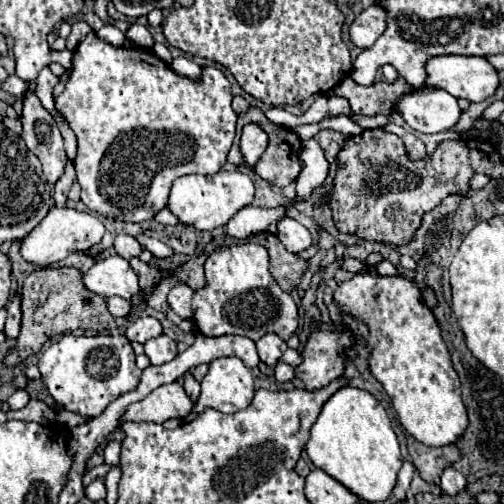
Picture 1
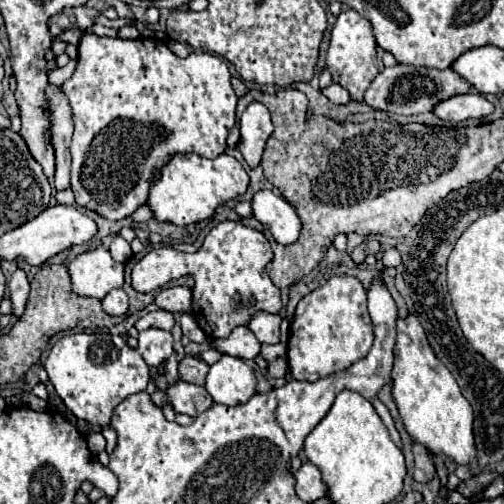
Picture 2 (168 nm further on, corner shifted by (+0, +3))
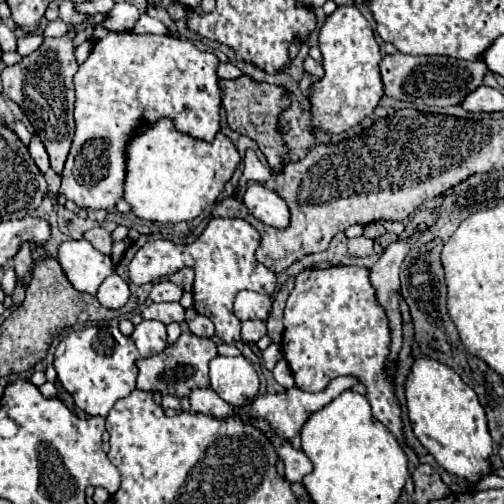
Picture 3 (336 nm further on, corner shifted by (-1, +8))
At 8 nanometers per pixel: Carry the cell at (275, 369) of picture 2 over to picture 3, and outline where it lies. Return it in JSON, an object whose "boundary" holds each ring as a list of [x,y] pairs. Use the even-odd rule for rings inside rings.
{"boundary":[[[270,344],[270,346],[264,350],[264,354],[262,354],[262,360],[264,360],[264,366],[266,366],[266,368],[274,368],[274,364],[276,364],[280,358],[282,358],[282,354],[280,354],[280,346],[278,346],[278,344]]]}

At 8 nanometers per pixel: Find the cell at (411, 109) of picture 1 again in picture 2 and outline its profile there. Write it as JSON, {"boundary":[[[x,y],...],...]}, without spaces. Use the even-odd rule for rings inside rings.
{"boundary":[[[465,93],[449,97],[447,101],[439,101],[439,105],[433,107],[435,117],[447,119],[453,123],[465,121],[465,119],[477,119],[483,115],[489,115],[493,111],[493,105],[479,93]]]}

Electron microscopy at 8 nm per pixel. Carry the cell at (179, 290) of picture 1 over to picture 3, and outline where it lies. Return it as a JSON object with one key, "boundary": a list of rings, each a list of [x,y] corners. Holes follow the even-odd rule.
{"boundary":[[[170,280],[156,282],[154,288],[150,290],[150,300],[152,302],[172,302],[172,300],[180,300],[180,296],[182,296],[182,288],[178,288]]]}

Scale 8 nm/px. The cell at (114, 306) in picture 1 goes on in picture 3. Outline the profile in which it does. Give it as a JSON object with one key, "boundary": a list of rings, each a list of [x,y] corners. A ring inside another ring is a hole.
{"boundary":[[[114,272],[110,274],[98,288],[96,292],[96,298],[102,306],[106,308],[112,308],[112,310],[118,310],[122,308],[126,302],[128,302],[128,296],[130,296],[130,290],[128,290],[128,284]]]}

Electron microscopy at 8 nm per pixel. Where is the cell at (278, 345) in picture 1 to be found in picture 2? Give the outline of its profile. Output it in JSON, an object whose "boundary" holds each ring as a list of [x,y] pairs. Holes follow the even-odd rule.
{"boundary":[[[257,313],[251,319],[249,329],[255,333],[255,337],[257,337],[259,343],[275,345],[275,343],[279,343],[279,323],[281,323],[281,317],[279,315]]]}

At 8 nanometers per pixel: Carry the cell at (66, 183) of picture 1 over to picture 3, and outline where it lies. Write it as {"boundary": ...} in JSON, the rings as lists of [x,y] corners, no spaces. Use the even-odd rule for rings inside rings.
{"boundary":[[[70,28],[60,38],[44,38],[40,48],[30,56],[24,56],[18,64],[6,66],[2,70],[2,88],[10,100],[14,100],[28,116],[34,132],[42,140],[52,168],[60,174],[74,136],[74,74],[78,72],[78,62],[74,56],[76,32]]]}

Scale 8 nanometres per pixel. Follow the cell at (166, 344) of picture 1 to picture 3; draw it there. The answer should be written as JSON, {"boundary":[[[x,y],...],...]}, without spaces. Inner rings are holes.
{"boundary":[[[142,320],[132,336],[130,336],[140,352],[140,356],[148,358],[148,356],[154,356],[158,352],[162,352],[168,344],[166,340],[166,326],[160,324],[158,320]]]}

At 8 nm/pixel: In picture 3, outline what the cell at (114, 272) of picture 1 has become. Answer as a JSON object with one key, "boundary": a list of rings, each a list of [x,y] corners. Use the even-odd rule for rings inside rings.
{"boundary":[[[86,240],[62,242],[58,246],[58,262],[70,284],[88,294],[94,294],[104,278],[112,274],[110,256],[98,252]]]}

